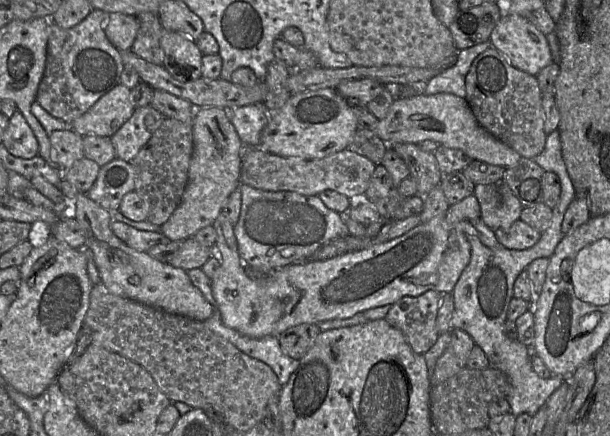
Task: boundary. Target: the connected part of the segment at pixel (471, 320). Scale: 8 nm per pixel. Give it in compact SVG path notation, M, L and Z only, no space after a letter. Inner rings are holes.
M558 130L547 135L544 150L532 160L544 171L554 172L560 179L560 199L552 210L553 215L549 227L533 247L524 250L507 249L502 245L490 248L477 237L468 236L471 258L452 291L454 311L450 321L451 329L464 330L471 336L474 343L482 348L489 360L489 366L501 370L507 376L511 390L505 399L510 404L510 412L515 416L521 413L533 416L546 405L549 397L565 379L554 374L547 379L539 377L532 366L532 349L522 344L518 339L508 338L504 333L509 303L514 297L513 288L516 278L526 271L528 265L535 259L542 257L549 259L552 256L564 235L562 233L564 214L576 196L574 185L563 159Z

